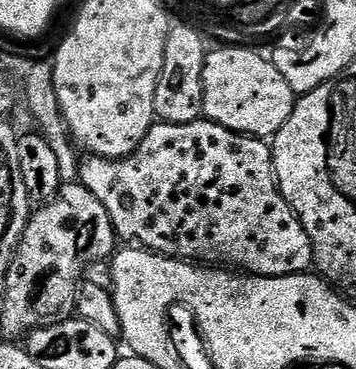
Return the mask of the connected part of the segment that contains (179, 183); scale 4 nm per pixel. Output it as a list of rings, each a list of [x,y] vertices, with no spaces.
[[[207,120],[191,122],[190,124],[170,124],[169,122],[157,121],[150,128],[150,132],[146,132],[142,144],[138,144],[138,148],[130,157],[85,157],[79,163],[78,182],[79,185],[86,187],[91,194],[98,196],[98,200],[102,200],[102,208],[106,208],[106,212],[112,221],[112,227],[123,241],[124,238],[128,241],[125,243],[152,250],[156,254],[165,254],[167,258],[178,258],[193,264],[223,264],[228,268],[239,268],[257,278],[281,278],[291,274],[302,274],[313,265],[312,241],[306,236],[304,226],[290,208],[290,204],[284,199],[280,187],[276,185],[276,169],[272,163],[272,147],[263,138],[250,138],[247,134],[235,134],[234,131],[227,130],[226,127]]]

